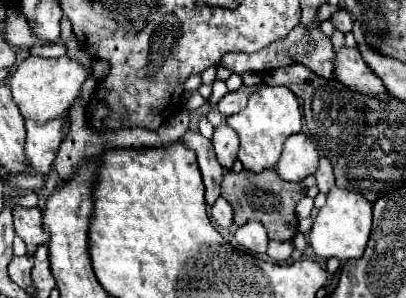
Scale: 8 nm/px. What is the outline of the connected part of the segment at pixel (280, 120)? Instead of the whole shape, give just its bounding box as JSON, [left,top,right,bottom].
[227,86,301,172]

